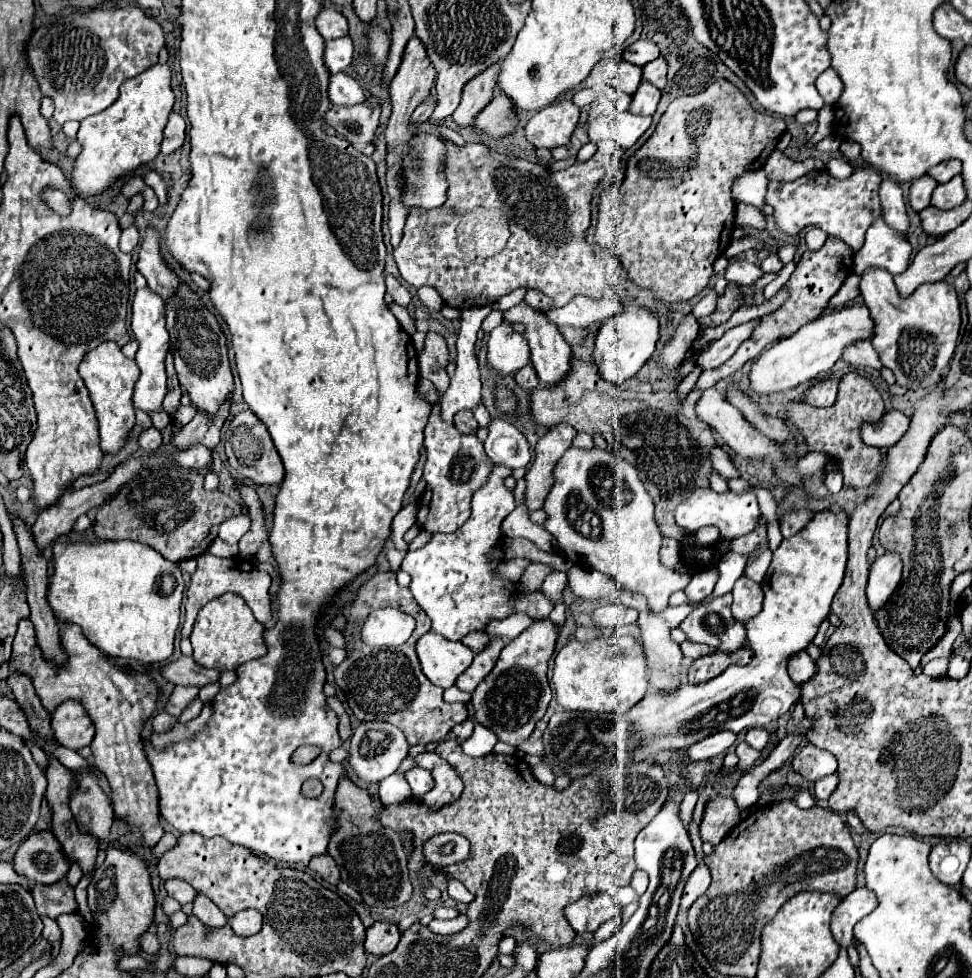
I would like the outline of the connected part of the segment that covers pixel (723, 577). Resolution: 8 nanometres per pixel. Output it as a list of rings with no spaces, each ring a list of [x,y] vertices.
[[[729,551],[724,554],[717,564],[720,576],[711,597],[719,597],[729,593],[739,577],[744,574],[748,556]]]

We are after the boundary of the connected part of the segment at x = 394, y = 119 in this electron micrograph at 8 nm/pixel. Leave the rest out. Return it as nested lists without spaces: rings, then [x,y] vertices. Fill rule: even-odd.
[[[413,35],[405,47],[405,55],[403,55],[403,63],[397,71],[397,75],[391,81],[391,103],[393,103],[393,113],[385,131],[385,139],[387,139],[387,147],[389,147],[389,155],[387,155],[387,163],[389,163],[389,171],[387,171],[387,185],[389,185],[389,195],[391,195],[391,205],[389,205],[389,231],[391,231],[391,245],[393,249],[399,245],[401,235],[403,235],[403,225],[407,219],[407,207],[399,201],[401,199],[401,179],[399,179],[399,171],[401,171],[401,155],[407,153],[407,141],[411,139],[411,131],[409,131],[409,117],[415,111],[417,105],[421,105],[433,87],[433,79],[435,79],[435,67],[431,65],[431,61],[425,55],[425,47],[423,43]]]

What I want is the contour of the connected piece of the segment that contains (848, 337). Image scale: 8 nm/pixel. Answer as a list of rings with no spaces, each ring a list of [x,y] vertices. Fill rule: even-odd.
[[[857,303],[851,307],[829,311],[815,321],[801,327],[791,337],[781,339],[771,349],[763,351],[761,357],[755,361],[751,369],[751,389],[759,395],[785,391],[791,387],[797,387],[809,379],[815,379],[819,373],[829,371],[843,355],[843,349],[859,339],[871,339],[873,333],[873,319],[869,315],[869,309],[865,303]]]

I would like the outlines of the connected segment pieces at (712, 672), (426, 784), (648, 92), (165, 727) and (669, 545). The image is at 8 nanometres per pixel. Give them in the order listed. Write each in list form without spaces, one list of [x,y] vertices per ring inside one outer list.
[[[741,648],[735,653],[709,653],[705,657],[699,657],[691,663],[689,667],[689,683],[691,685],[699,685],[705,683],[713,677],[725,671],[725,667],[729,665],[746,665],[754,656],[750,648]]]
[[[415,767],[411,771],[405,773],[405,779],[407,783],[411,785],[411,791],[413,795],[425,795],[427,791],[433,789],[433,777],[431,777],[431,771],[423,769],[423,767]]]
[[[641,81],[637,93],[633,95],[633,101],[631,101],[631,113],[653,115],[655,109],[657,109],[659,97],[661,97],[661,91],[657,87],[651,87],[651,83]]]
[[[159,713],[159,715],[153,715],[151,725],[153,725],[153,731],[163,733],[163,731],[169,731],[169,729],[173,727],[173,723],[175,723],[175,721],[177,721],[177,719],[175,719],[175,717],[171,717],[169,713]]]
[[[663,537],[663,547],[661,547],[661,563],[665,567],[673,567],[677,561],[681,561],[681,545],[675,539]]]

